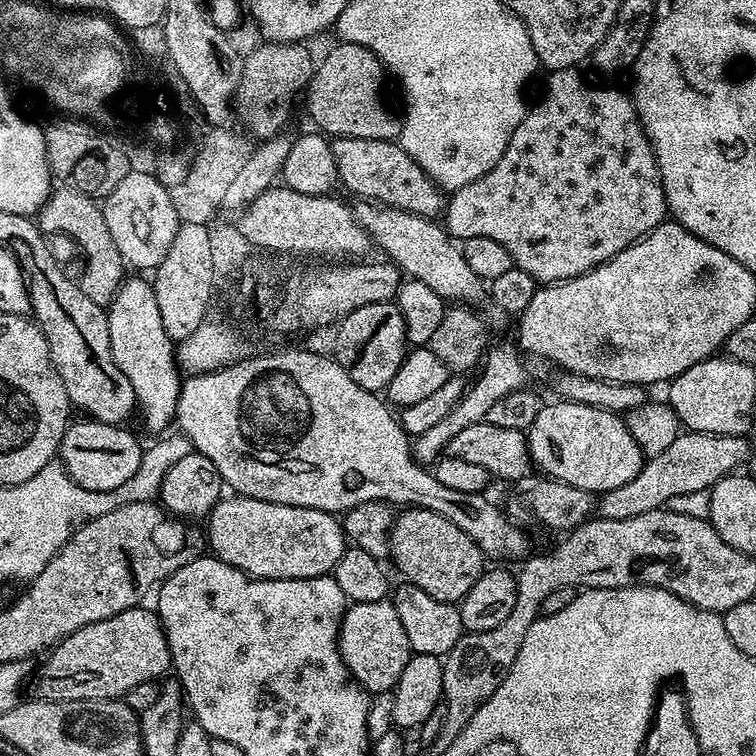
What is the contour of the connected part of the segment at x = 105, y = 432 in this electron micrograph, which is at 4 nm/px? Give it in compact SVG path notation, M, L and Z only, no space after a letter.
M84 418L81 424L69 423L58 453L59 463L63 464L69 478L86 490L99 492L114 490L114 486L122 486L126 478L134 478L142 462L144 448L136 441L135 434L126 429L118 424L103 424L91 418Z

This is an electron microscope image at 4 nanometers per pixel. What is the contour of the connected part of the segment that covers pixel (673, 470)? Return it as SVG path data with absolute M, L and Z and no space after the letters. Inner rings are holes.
M681 431L678 438L662 454L649 456L645 459L642 470L625 482L622 486L614 486L614 490L601 492L598 496L598 516L602 520L621 520L622 518L634 518L637 514L646 514L650 510L658 510L671 505L672 500L678 494L692 494L694 490L712 489L723 476L731 476L741 467L742 461L749 455L747 439L744 436L719 436L718 434L706 434L705 432Z

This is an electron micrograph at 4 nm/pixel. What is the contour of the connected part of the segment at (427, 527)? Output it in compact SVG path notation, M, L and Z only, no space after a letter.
M405 507L404 512L392 521L392 533L388 536L390 560L396 563L407 583L418 586L430 594L430 598L438 598L438 602L456 604L464 599L464 595L478 582L480 575L486 571L484 551L476 545L450 518L442 518L442 514L434 514L434 510Z

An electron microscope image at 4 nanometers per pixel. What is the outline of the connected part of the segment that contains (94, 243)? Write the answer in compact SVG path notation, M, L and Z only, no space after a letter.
M60 186L49 195L44 207L40 209L38 223L41 232L61 232L84 251L84 273L78 276L80 288L86 298L90 298L90 302L101 306L111 304L126 279L126 265L122 254L118 254L118 246L114 246L114 238L110 238L103 207L93 197L73 188Z

